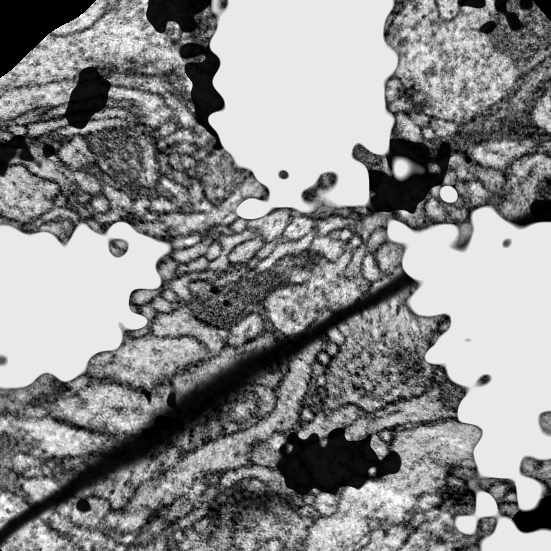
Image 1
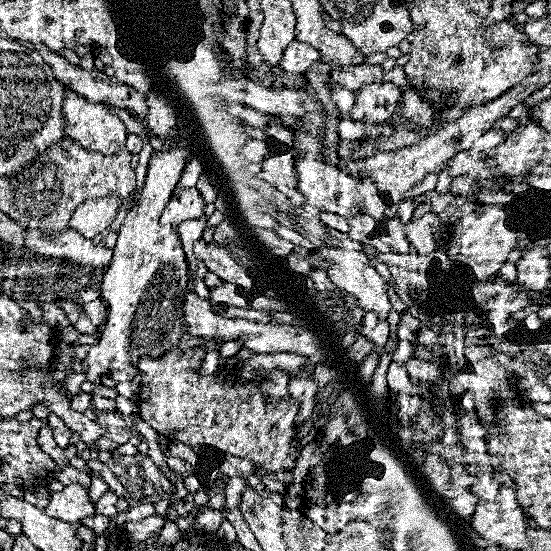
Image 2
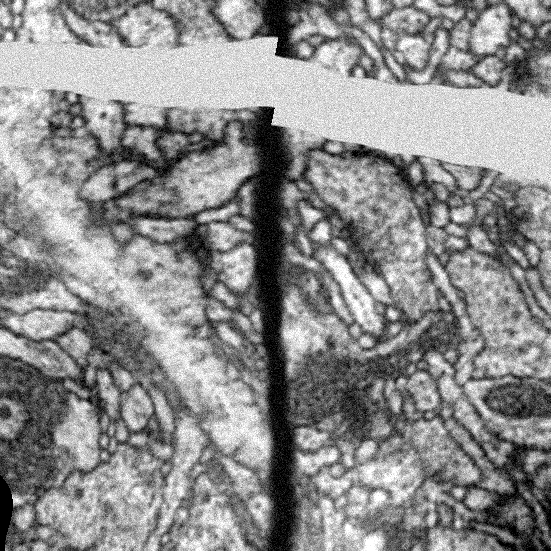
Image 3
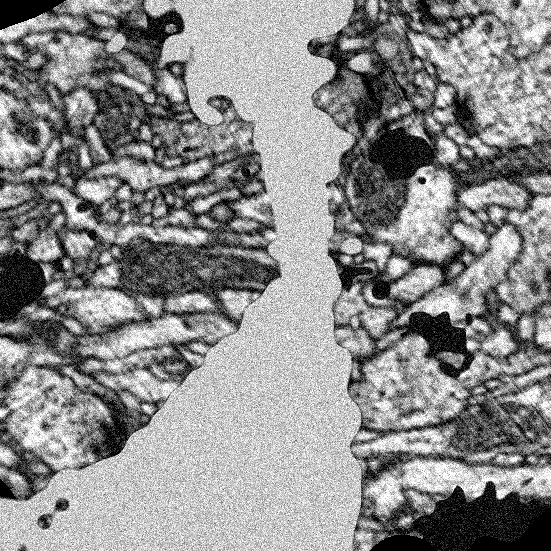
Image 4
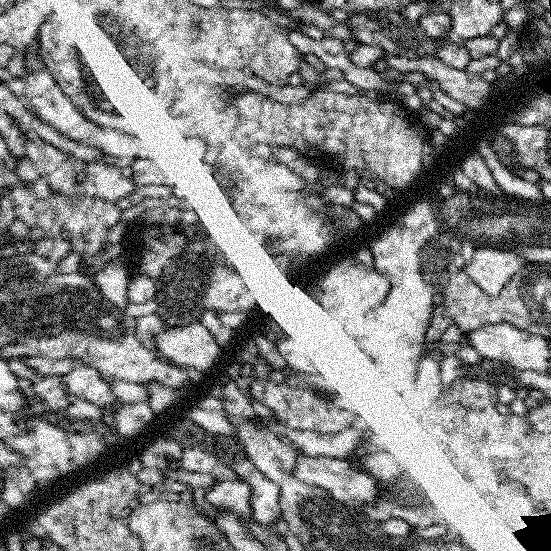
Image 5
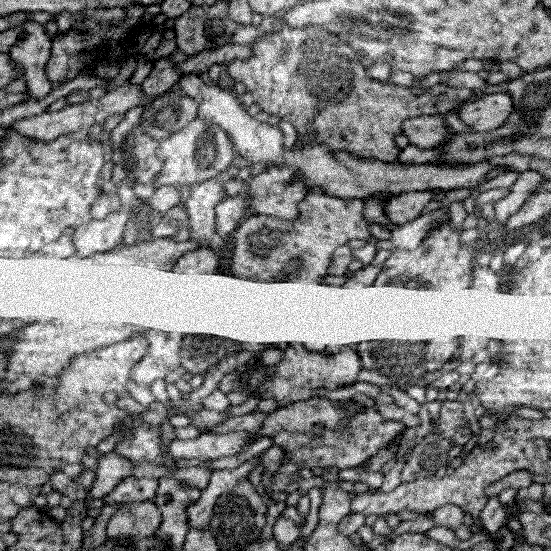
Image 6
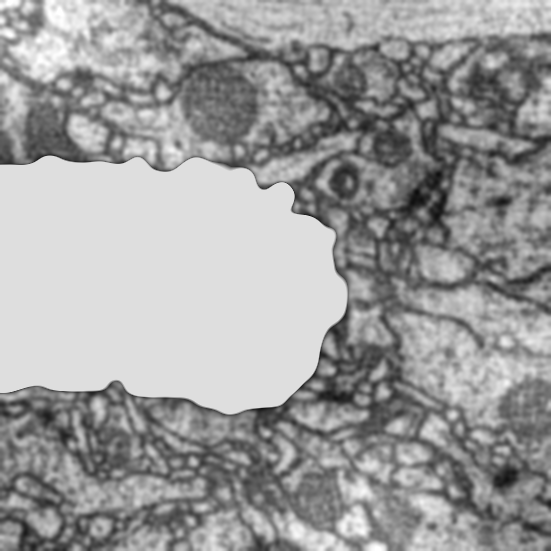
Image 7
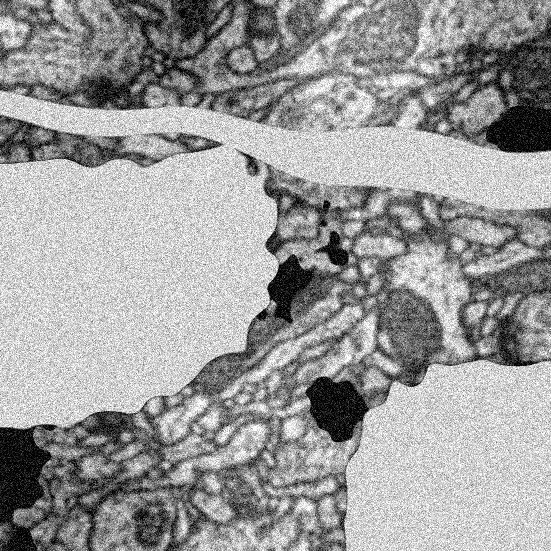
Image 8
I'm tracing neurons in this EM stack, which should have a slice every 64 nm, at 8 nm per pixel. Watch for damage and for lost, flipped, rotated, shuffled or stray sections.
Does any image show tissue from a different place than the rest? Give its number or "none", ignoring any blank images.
none

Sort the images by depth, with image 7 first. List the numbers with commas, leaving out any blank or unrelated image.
7, 6, 1, 4, 8, 2, 3, 5

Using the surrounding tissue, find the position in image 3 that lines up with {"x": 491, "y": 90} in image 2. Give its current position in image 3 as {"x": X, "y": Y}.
{"x": 150, "y": 520}

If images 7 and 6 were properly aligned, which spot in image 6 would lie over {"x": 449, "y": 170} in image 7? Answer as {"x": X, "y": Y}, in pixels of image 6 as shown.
{"x": 106, "y": 143}

